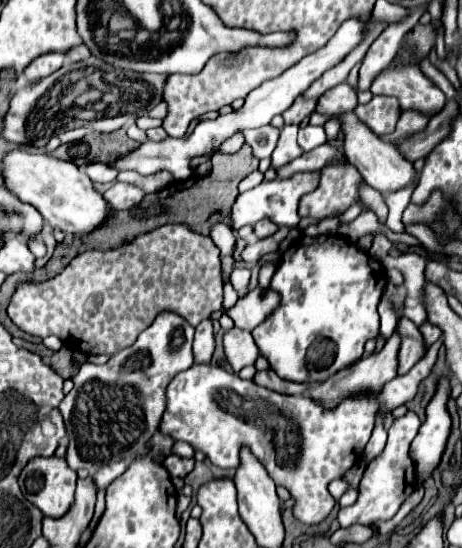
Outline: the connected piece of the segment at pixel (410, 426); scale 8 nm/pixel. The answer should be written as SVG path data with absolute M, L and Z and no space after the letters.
M407 412L401 418L395 418L395 422L389 428L389 438L387 444L383 448L383 452L371 460L363 472L363 478L359 482L359 498L355 504L347 506L347 508L339 508L337 519L340 527L344 528L346 518L351 518L351 524L365 524L375 528L375 522L381 518L393 518L399 510L399 506L403 504L403 500L415 490L417 486L417 476L415 476L415 468L413 462L409 458L409 446L413 442L413 438L417 436L421 422L417 418L415 412Z

